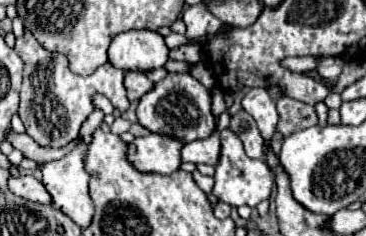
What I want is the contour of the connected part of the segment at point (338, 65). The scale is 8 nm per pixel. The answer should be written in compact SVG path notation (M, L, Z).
M325 57L321 59L319 67L317 67L317 73L331 85L337 83L339 75L341 75L341 69L343 69L343 59L339 57Z

